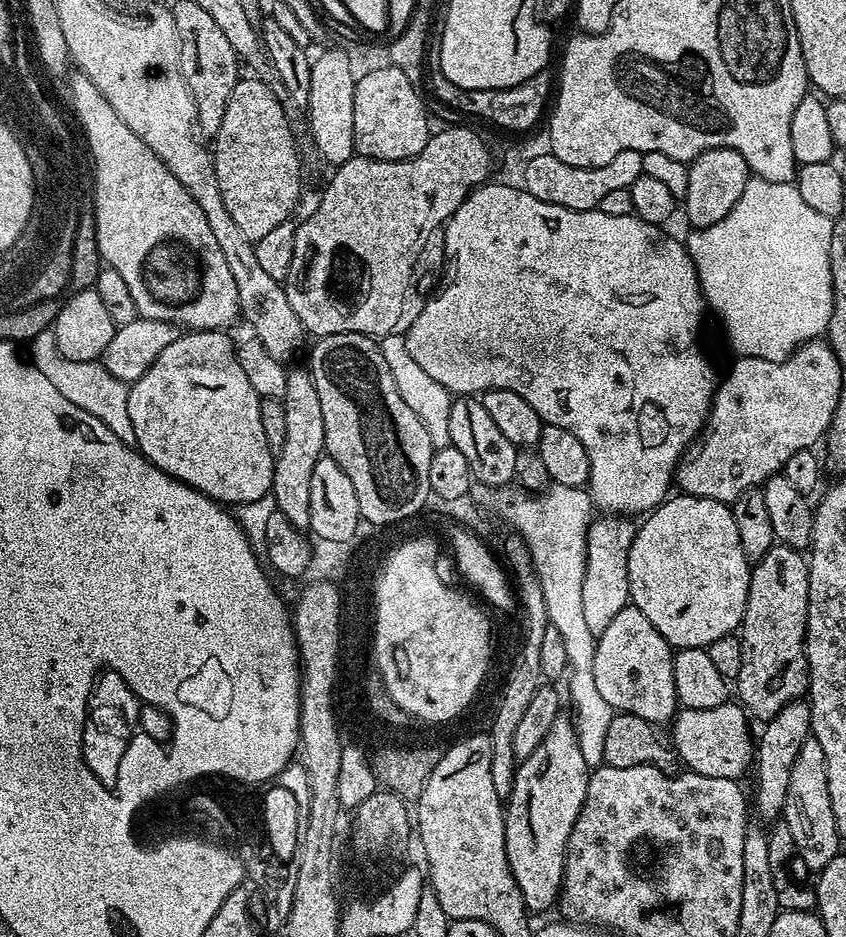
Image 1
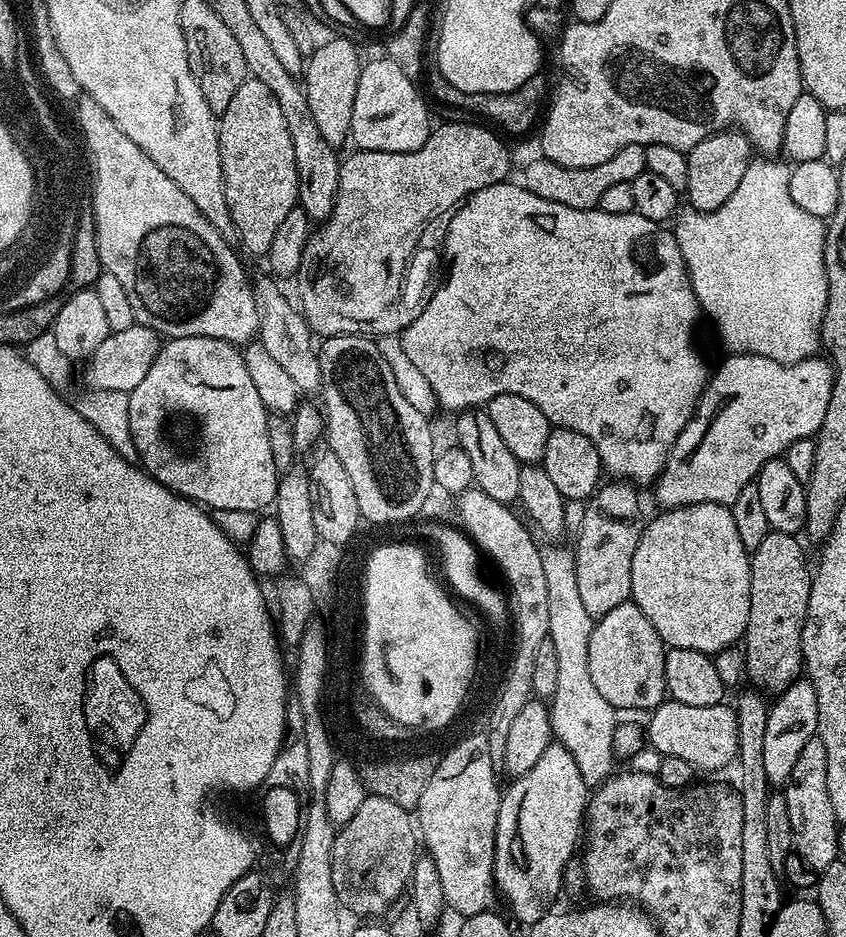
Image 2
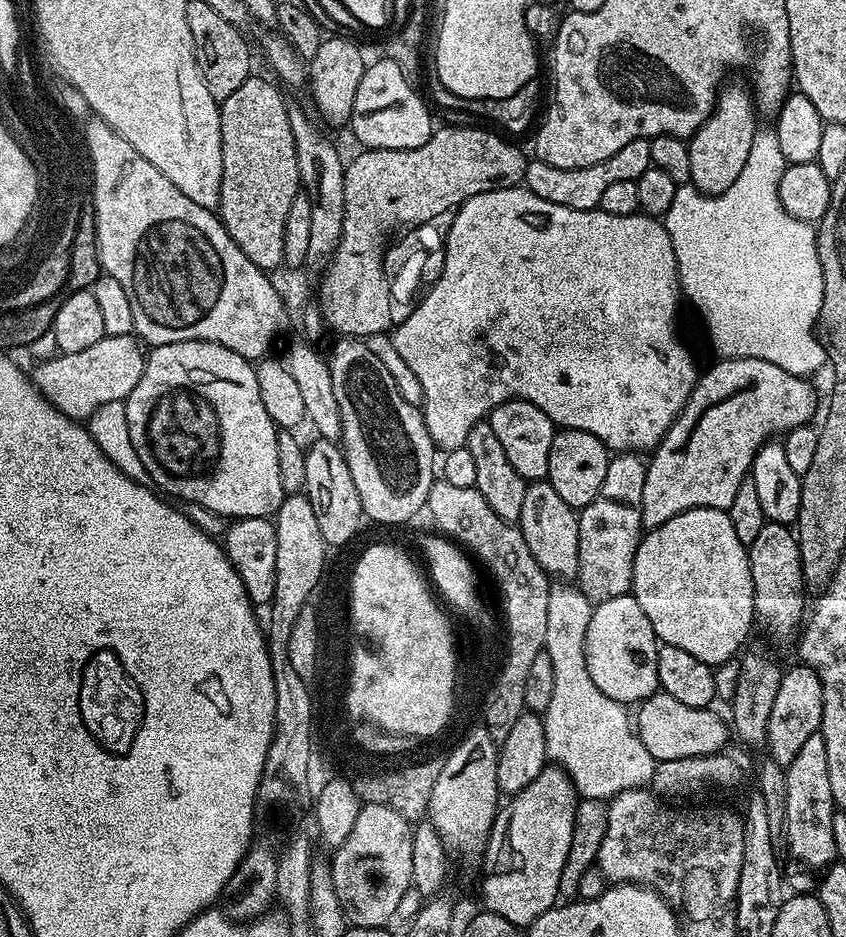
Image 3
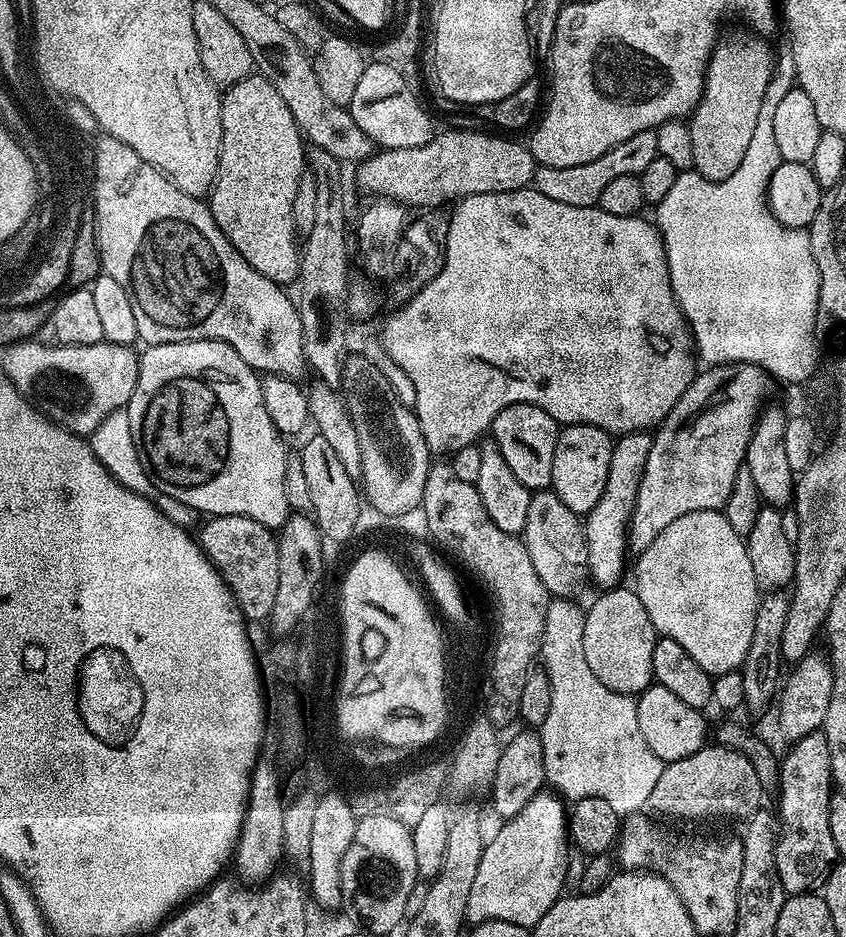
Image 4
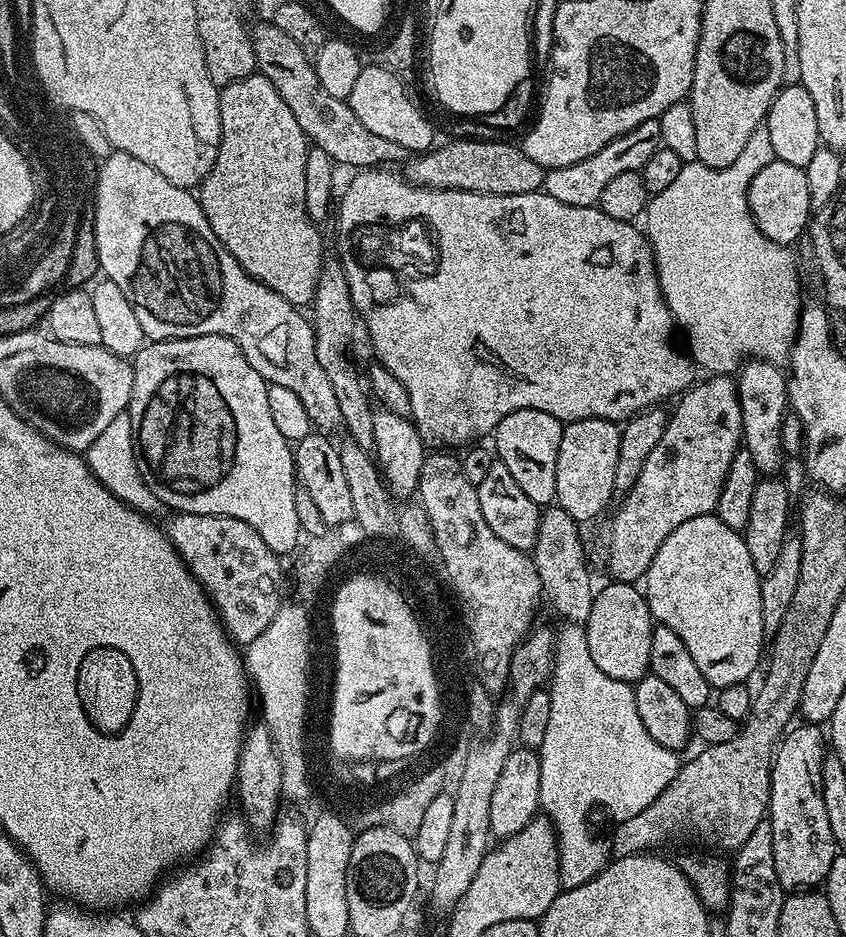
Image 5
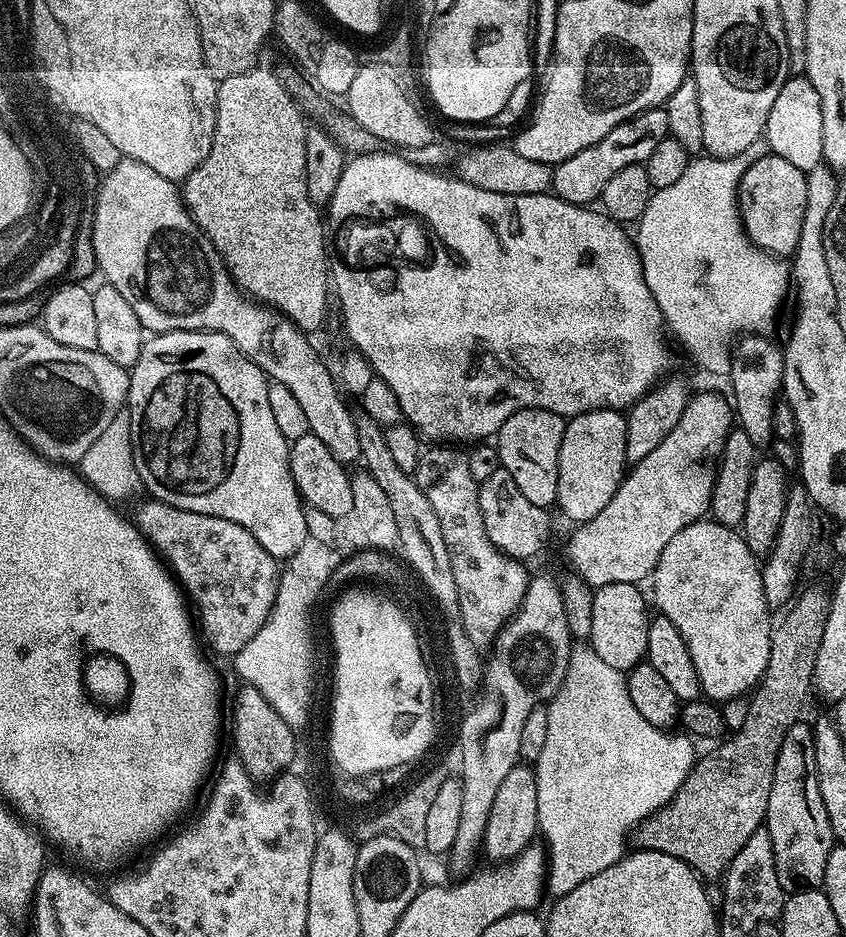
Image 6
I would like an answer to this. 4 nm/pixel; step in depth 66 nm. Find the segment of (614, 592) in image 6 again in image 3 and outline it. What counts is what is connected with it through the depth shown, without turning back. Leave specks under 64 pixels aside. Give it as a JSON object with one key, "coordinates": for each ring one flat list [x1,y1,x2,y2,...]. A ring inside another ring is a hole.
{"coordinates":[[630,594,610,598,593,607,590,626,586,626,586,670,590,670,594,686,598,686,606,698,614,698,620,704,632,706,632,703,643,702,655,694,660,688,659,649,660,644,654,634,654,626,650,626,650,618,646,618,642,606,638,606]]}

